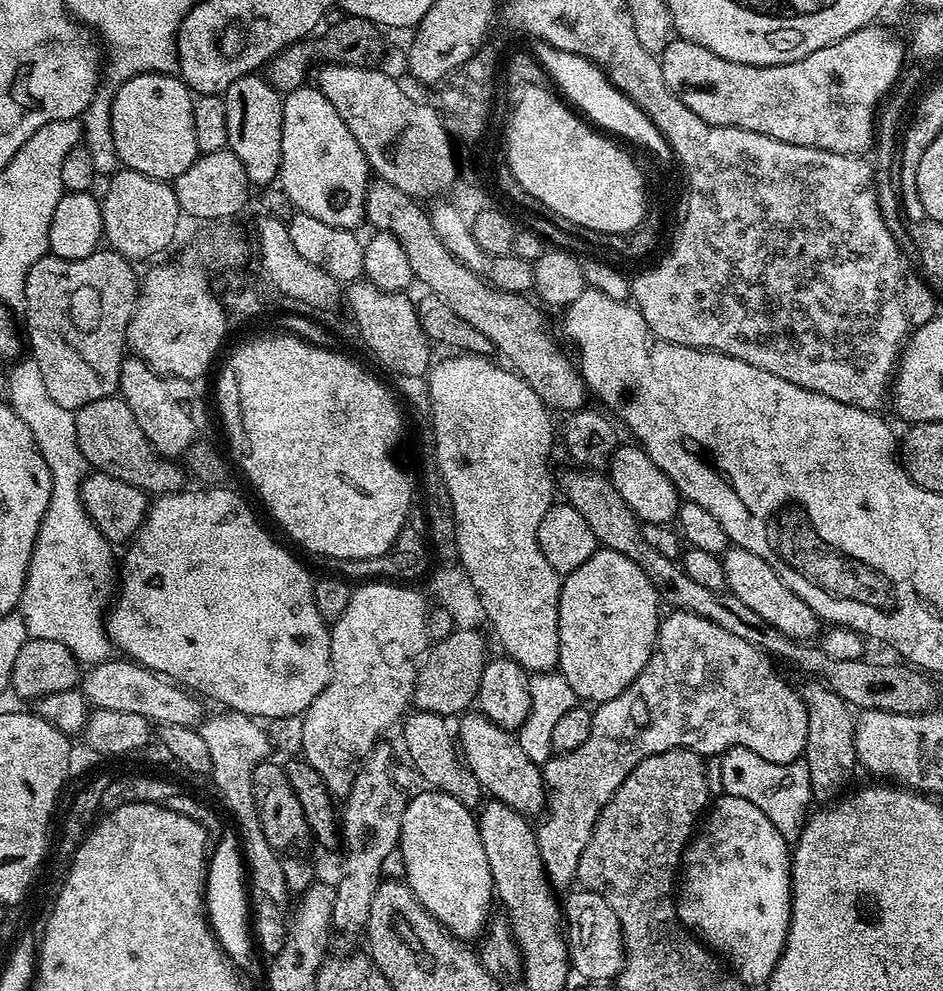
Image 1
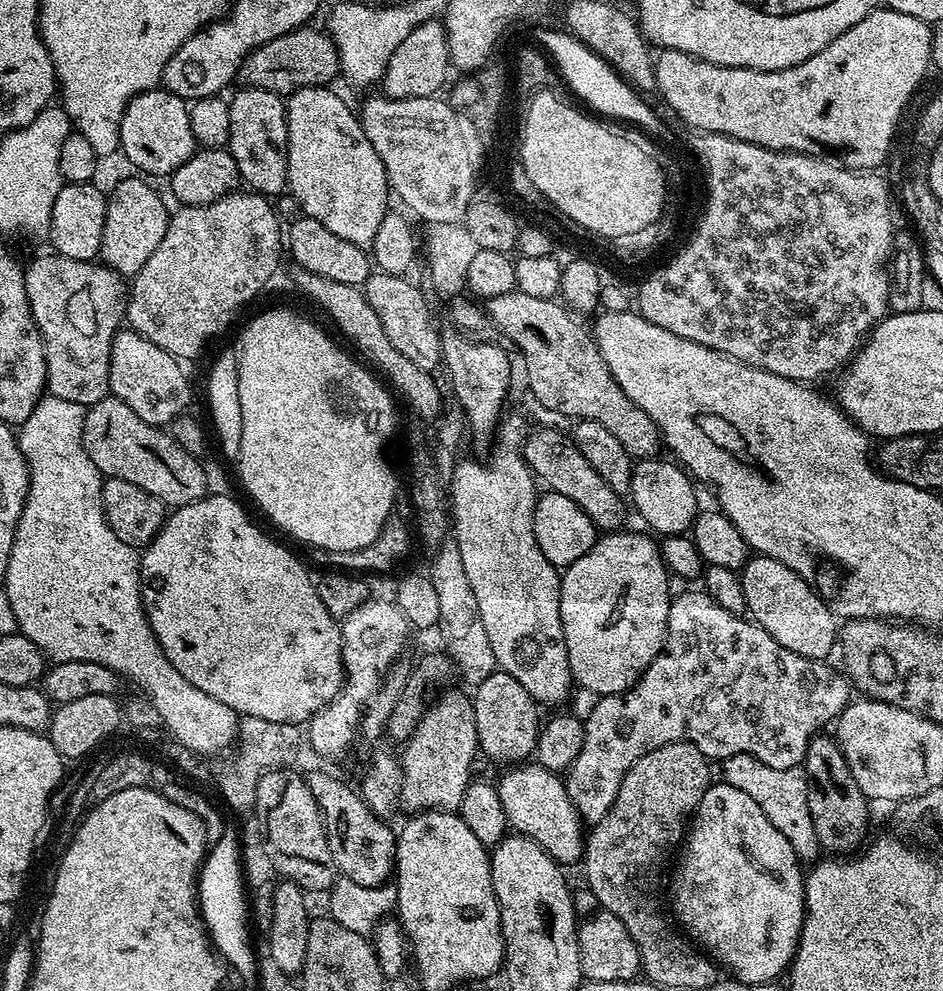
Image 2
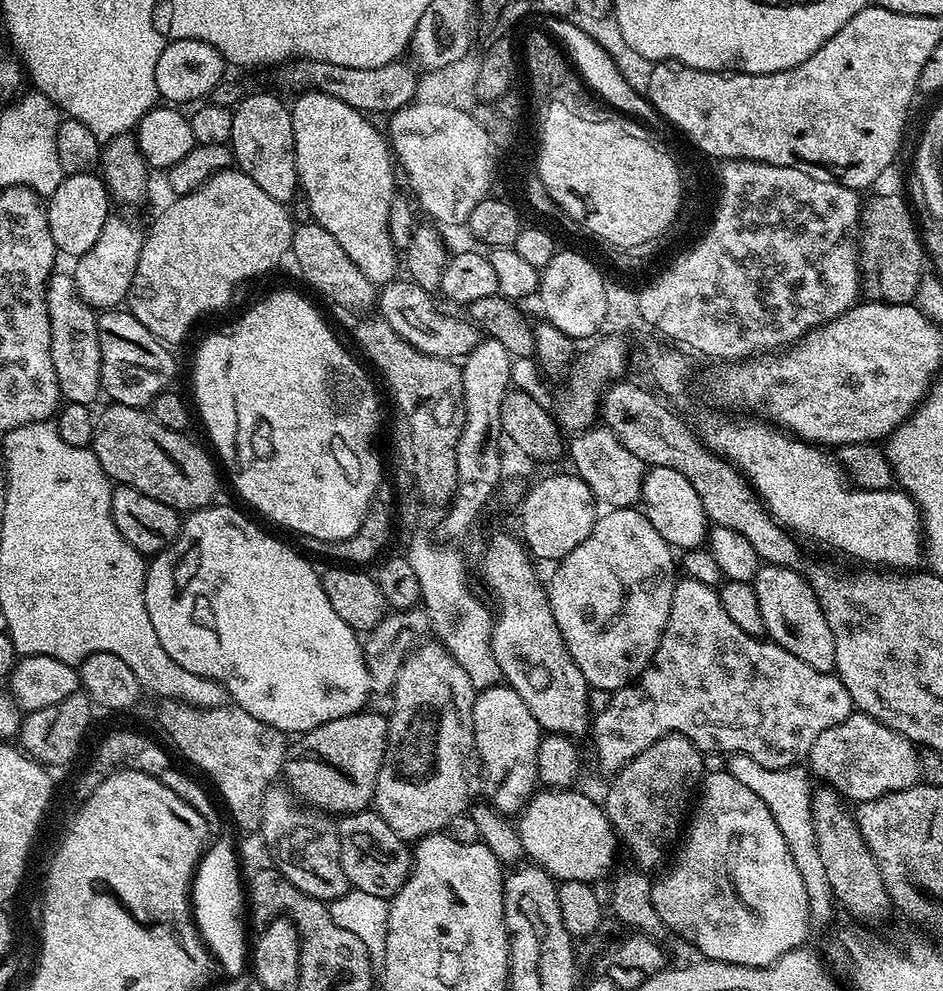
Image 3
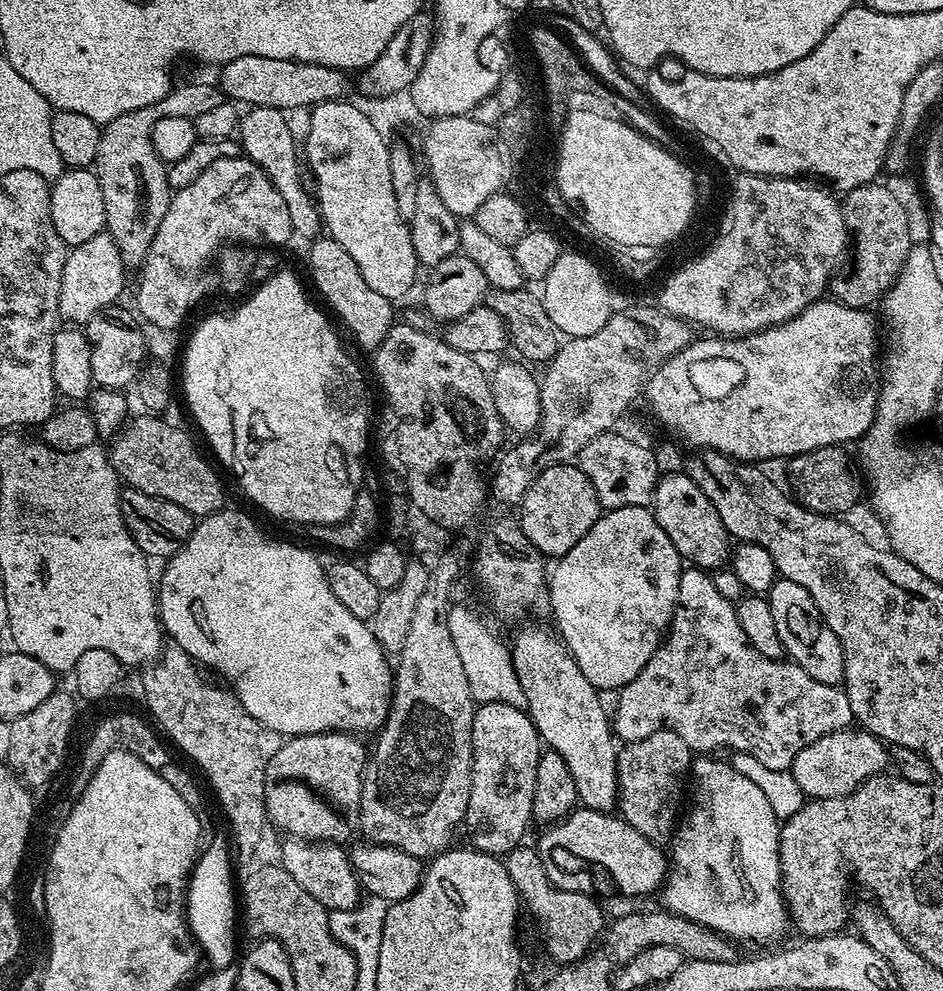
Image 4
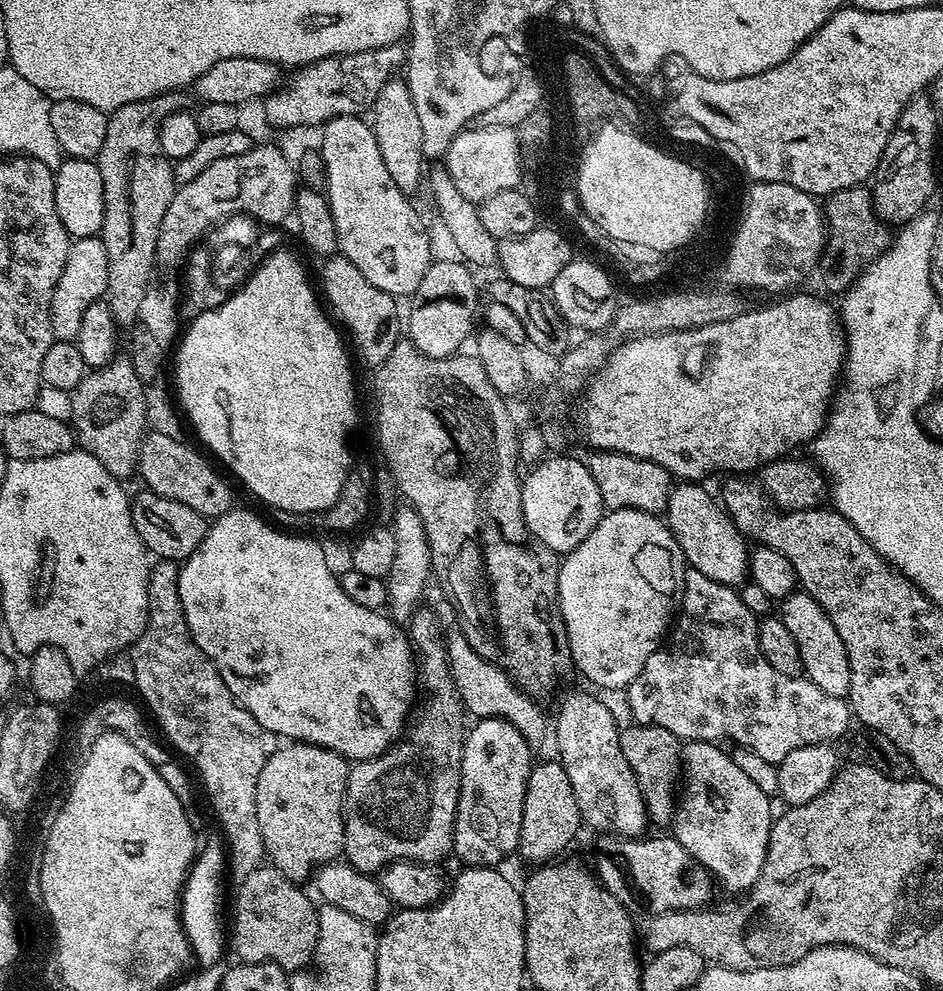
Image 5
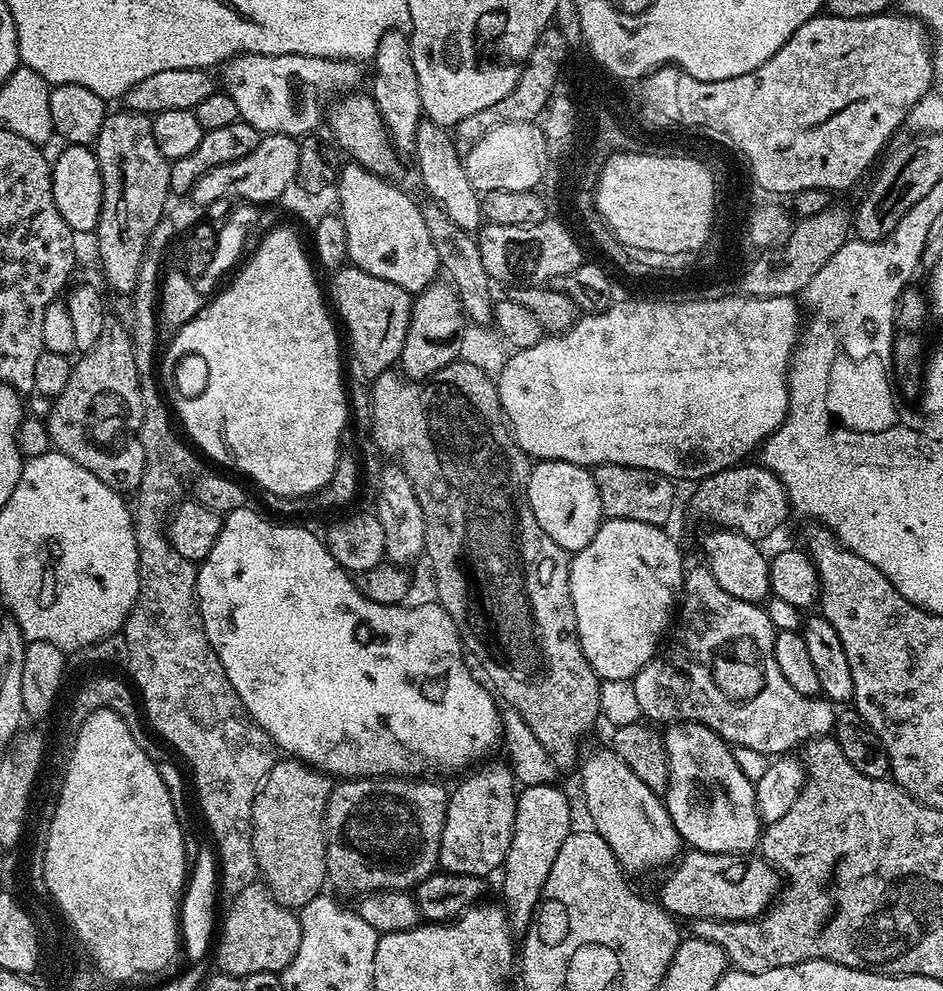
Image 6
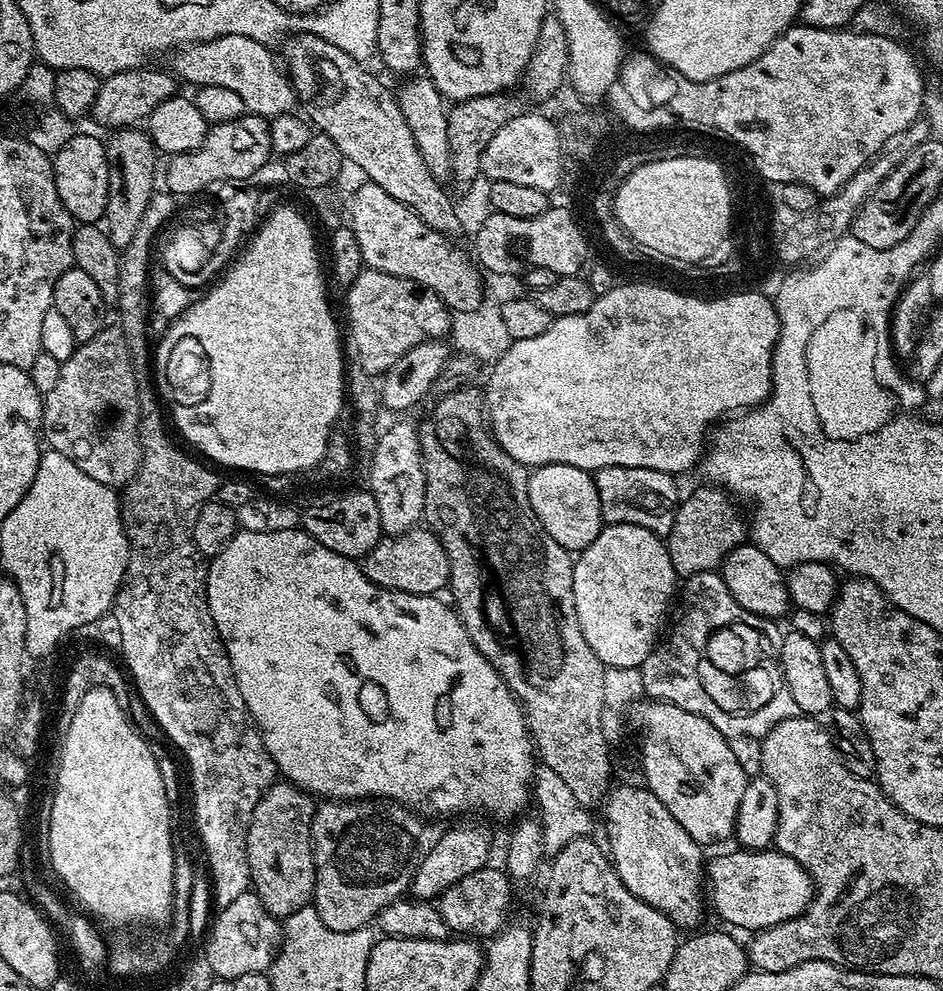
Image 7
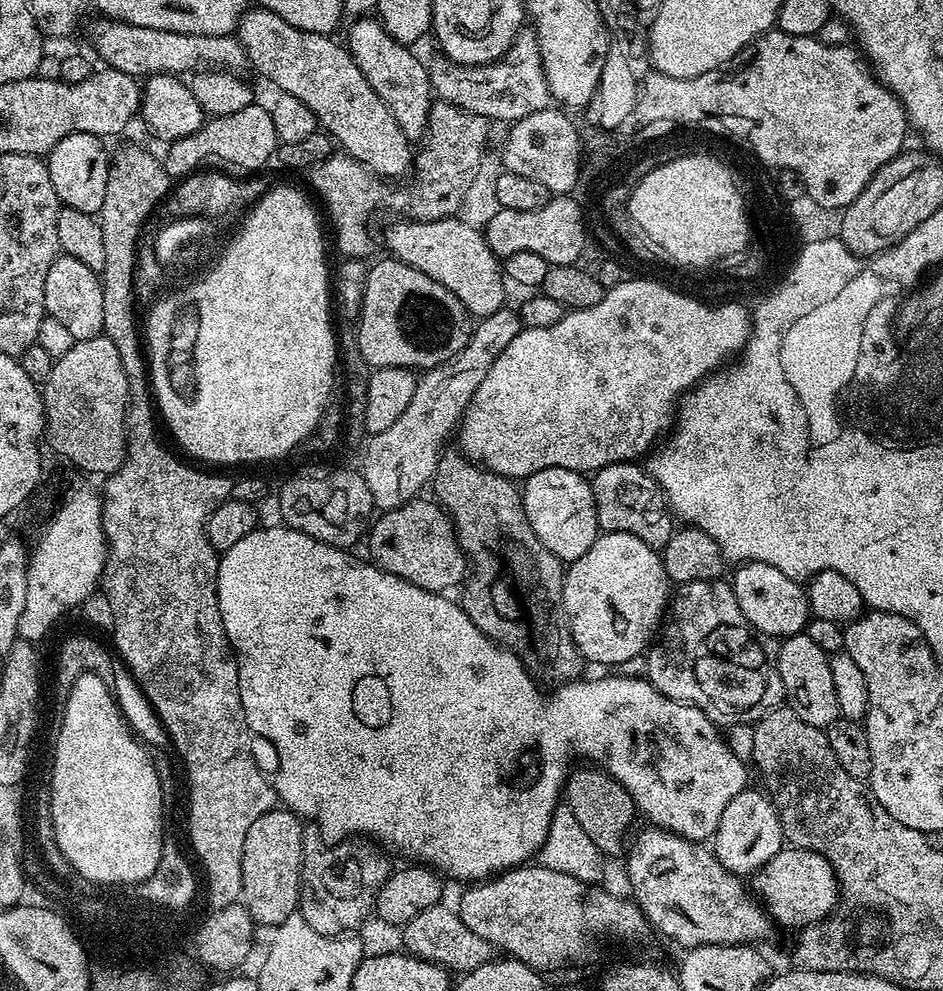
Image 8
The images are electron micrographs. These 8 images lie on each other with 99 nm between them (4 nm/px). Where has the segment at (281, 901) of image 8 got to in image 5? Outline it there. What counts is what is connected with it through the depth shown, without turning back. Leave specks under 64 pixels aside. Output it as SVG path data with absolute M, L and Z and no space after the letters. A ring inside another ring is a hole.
M288 742L277 747L262 774L258 774L256 787L256 817L262 829L262 842L271 867L279 870L287 880L304 882L324 864L331 864L344 850L344 795L348 781L349 761L334 750L317 744Z

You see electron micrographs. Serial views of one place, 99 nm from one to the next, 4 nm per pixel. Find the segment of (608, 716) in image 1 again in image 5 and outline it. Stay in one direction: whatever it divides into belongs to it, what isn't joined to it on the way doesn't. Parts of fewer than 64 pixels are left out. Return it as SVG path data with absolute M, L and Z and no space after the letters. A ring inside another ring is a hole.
M693 568L685 571L678 615L666 639L650 658L646 658L642 674L634 678L626 691L632 719L637 724L662 726L662 730L670 730L681 742L733 740L733 745L748 748L758 754L758 758L766 758L766 762L777 766L786 754L802 746L836 742L848 728L848 716L850 720L850 704L845 697L818 690L818 686L803 675L778 674L778 670L766 662L758 646L758 618L746 610L739 591L714 582Z

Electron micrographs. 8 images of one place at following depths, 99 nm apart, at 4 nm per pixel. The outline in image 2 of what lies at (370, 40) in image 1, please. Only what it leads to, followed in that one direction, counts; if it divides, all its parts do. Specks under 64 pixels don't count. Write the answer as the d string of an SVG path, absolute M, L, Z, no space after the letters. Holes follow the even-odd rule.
M305 26L295 28L292 32L282 34L262 46L258 46L242 62L242 66L236 68L235 83L240 88L257 88L258 90L270 90L275 96L287 98L296 92L299 88L322 88L331 85L335 76L341 75L340 59L338 50L334 46L331 35L323 27L312 28Z

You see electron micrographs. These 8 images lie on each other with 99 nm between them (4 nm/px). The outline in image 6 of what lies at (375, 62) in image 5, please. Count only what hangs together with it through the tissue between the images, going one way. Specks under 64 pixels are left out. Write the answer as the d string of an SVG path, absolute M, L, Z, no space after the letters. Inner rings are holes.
M242 52L223 65L222 84L228 96L234 98L240 119L254 130L304 138L316 132L333 102L355 93L363 80L365 83L366 72L360 68L363 67L354 60Z

